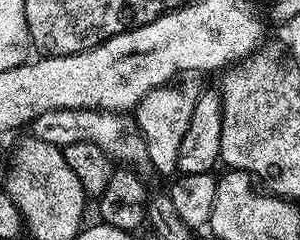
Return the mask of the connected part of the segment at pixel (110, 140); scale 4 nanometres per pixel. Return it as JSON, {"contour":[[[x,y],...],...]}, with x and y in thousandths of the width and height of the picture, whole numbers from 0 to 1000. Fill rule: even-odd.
{"contour":[[[313,450],[160,458],[160,475],[133,475],[133,492],[100,513],[93,550],[110,579],[173,592],[203,621],[227,613],[240,592],[293,583],[333,608],[380,675],[457,683],[460,671],[487,667],[487,613],[473,588],[473,554],[460,546],[457,513],[420,475],[333,467]]]}

